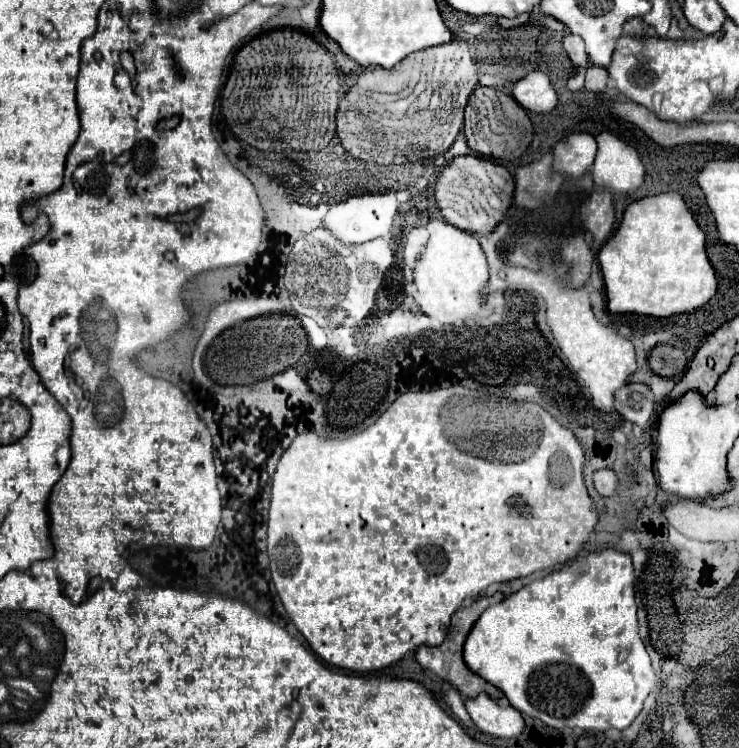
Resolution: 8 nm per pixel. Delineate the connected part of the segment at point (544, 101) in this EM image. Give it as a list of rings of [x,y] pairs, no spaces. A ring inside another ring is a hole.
[[[531,72],[523,80],[513,84],[513,98],[531,112],[551,112],[557,104],[557,94],[549,82],[549,76],[543,72]]]

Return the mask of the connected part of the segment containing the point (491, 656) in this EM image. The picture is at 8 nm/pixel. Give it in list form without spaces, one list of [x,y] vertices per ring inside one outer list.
[[[607,548],[577,558],[569,568],[533,580],[507,600],[489,606],[465,640],[463,660],[471,672],[497,686],[515,710],[551,728],[581,728],[593,732],[605,732],[609,728],[625,730],[641,712],[649,692],[657,686],[651,658],[639,635],[634,583],[629,554]]]

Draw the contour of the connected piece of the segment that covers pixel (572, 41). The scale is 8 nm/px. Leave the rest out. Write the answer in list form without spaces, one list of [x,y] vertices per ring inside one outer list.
[[[569,34],[565,36],[563,40],[563,46],[571,58],[571,62],[577,66],[577,68],[587,68],[587,56],[585,56],[585,44],[579,36],[575,34]]]

